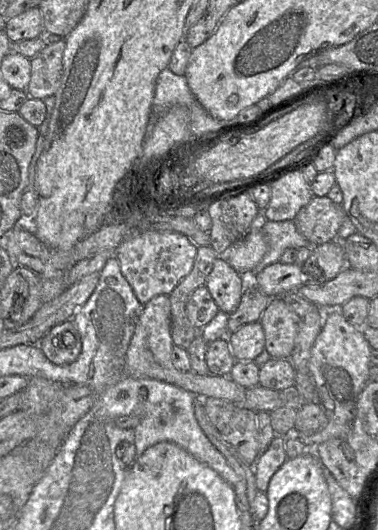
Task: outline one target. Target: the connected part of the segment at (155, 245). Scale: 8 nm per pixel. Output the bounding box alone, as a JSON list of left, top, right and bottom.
[115,230,198,304]

